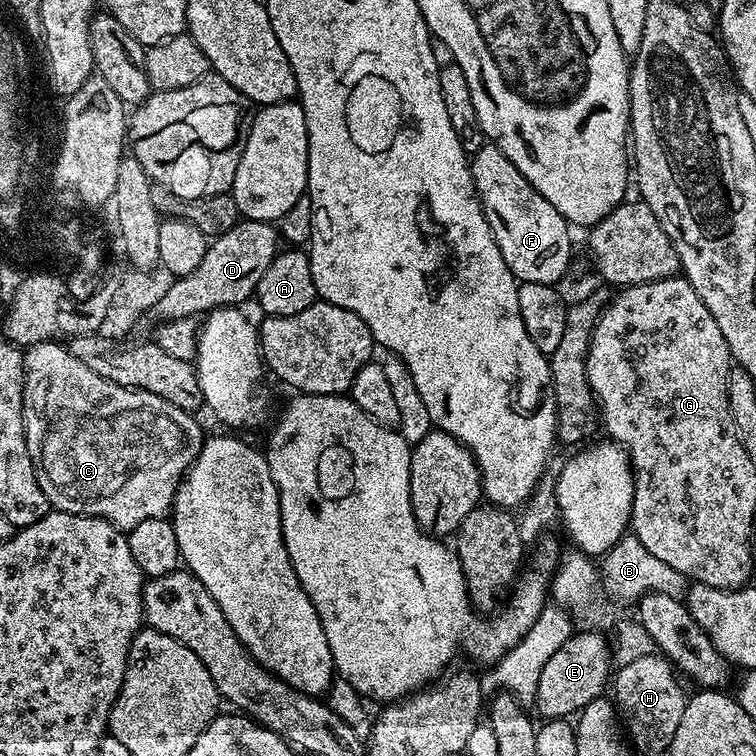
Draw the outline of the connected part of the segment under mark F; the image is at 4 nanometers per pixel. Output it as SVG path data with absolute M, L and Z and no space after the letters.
M481 143L480 149L471 153L470 167L476 196L494 234L494 242L498 242L498 250L502 250L502 258L506 258L506 266L510 266L517 281L559 285L572 256L568 221L542 198L542 194L538 194L538 190L534 190L530 182L526 182L522 170L518 170L495 144Z

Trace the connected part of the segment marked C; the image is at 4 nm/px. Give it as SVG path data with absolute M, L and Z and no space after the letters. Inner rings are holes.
M63 343L33 344L27 349L25 357L27 387L29 389L44 388L44 420L48 423L48 433L40 444L40 452L38 448L38 475L49 505L58 512L97 516L125 534L131 532L134 526L138 526L138 522L146 522L150 518L167 517L172 511L172 504L176 501L176 492L180 488L180 483L185 480L192 469L192 464L199 458L200 451L204 448L206 432L200 429L199 422L192 417L195 415L189 409L174 406L166 402L166 398L158 398L158 394L143 392L140 388L118 386L102 378L81 357L73 354L69 349L68 353L60 344Z

